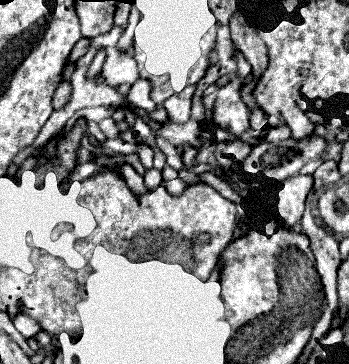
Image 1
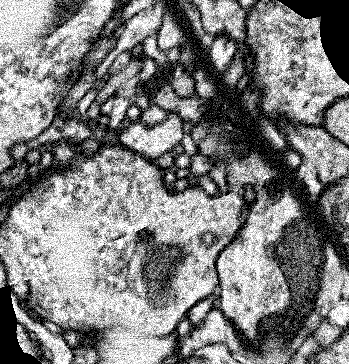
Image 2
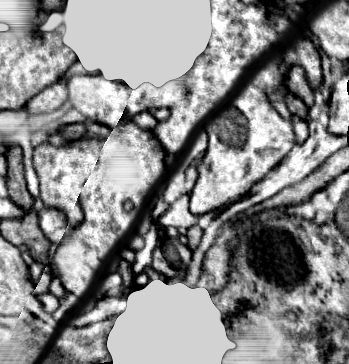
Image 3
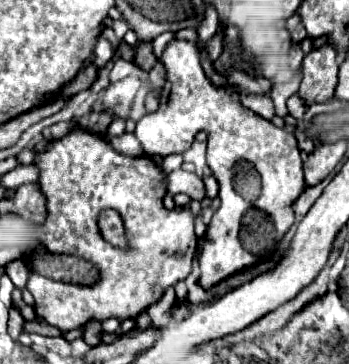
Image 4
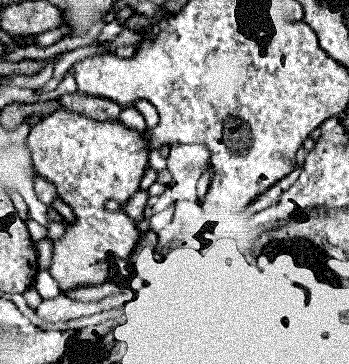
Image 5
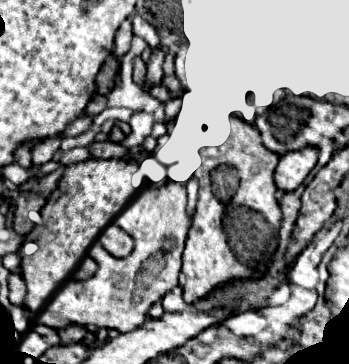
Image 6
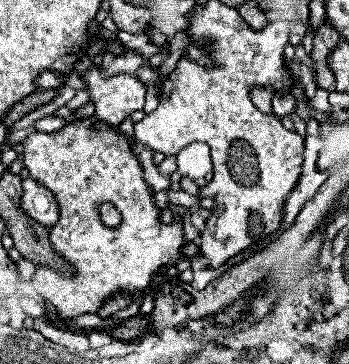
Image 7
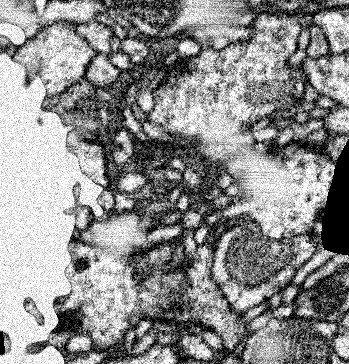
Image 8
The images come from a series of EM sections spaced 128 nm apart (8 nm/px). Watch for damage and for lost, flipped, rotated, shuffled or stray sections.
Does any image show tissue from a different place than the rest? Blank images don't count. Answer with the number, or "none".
8

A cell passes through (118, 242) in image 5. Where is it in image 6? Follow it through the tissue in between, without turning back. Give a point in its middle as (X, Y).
(98, 200)

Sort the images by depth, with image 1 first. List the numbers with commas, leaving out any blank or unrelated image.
1, 2, 6, 4, 7, 3, 5

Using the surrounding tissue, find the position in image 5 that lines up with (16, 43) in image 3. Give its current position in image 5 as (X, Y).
(9, 22)

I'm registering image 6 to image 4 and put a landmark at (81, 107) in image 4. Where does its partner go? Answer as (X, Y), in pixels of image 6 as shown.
(100, 121)

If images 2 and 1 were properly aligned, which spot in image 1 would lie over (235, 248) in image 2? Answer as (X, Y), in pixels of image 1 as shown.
(223, 252)

